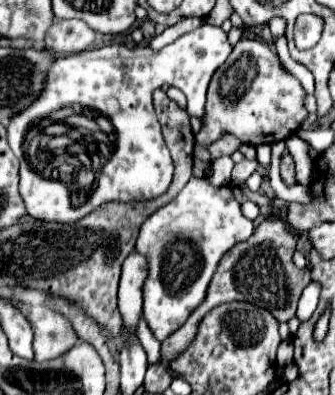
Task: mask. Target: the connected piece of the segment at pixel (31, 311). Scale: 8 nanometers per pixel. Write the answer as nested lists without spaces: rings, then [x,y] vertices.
[[[19,305],[25,317],[33,323],[35,339],[33,351],[35,361],[43,363],[49,359],[57,359],[77,343],[77,335],[67,323],[67,319],[43,305]]]

